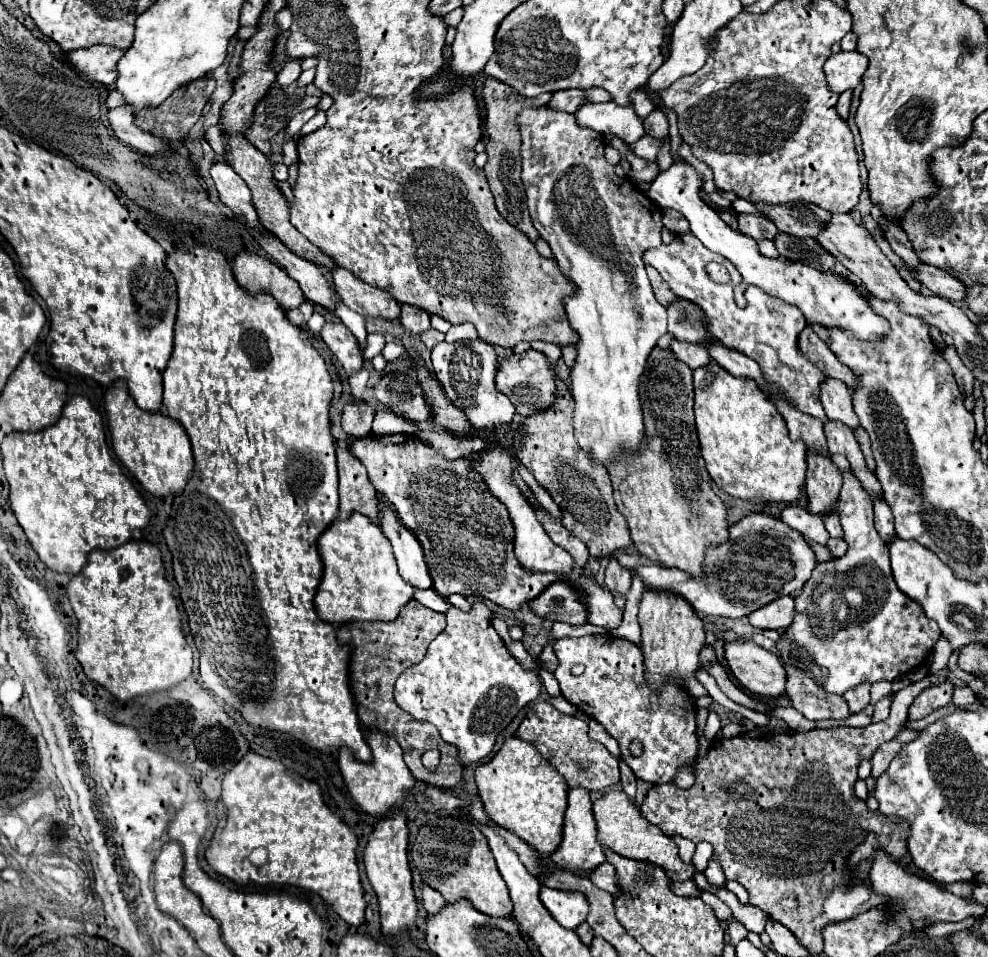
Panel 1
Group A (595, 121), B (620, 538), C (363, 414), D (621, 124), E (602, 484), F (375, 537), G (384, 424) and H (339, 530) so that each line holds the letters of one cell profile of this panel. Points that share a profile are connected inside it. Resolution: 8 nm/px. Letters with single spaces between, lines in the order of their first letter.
A D
B E
C
F H
G

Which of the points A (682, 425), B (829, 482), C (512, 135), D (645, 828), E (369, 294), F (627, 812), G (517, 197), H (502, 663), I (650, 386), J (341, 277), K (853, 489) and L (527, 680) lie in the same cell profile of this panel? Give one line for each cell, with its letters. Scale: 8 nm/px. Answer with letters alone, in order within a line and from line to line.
A I
B
C G
D F
E J
H L
K

